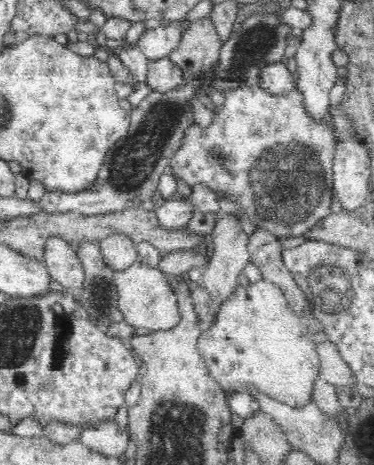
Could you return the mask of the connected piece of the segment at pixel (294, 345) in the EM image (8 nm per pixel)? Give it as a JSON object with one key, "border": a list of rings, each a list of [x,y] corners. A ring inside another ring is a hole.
{"border":[[[264,279],[250,281],[248,286],[236,282],[235,290],[221,301],[216,316],[202,324],[196,349],[223,390],[241,390],[251,384],[268,397],[294,406],[310,399],[312,380],[319,376],[318,355],[309,329],[288,307],[277,286]]]}

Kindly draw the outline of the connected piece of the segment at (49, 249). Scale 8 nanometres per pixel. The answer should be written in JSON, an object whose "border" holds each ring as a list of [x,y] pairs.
{"border":[[[59,236],[44,240],[42,260],[52,278],[70,292],[75,293],[82,285],[82,263],[68,242]]]}

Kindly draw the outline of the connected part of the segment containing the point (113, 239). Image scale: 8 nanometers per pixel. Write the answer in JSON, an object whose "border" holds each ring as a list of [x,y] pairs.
{"border":[[[112,232],[99,241],[104,260],[113,270],[128,268],[137,258],[137,245],[127,235],[121,232]]]}

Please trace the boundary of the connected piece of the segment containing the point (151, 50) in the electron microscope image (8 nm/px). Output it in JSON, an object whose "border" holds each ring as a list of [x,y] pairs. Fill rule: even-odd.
{"border":[[[161,23],[156,28],[145,29],[139,36],[136,46],[146,55],[148,60],[160,60],[178,48],[182,35],[181,28]]]}

